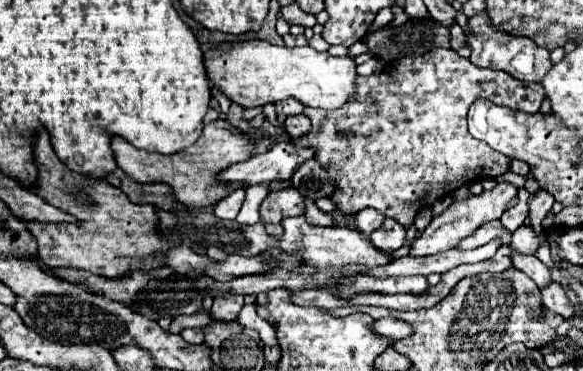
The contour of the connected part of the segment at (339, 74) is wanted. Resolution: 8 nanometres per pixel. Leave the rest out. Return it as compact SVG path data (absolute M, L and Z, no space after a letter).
M260 39L222 43L222 53L214 53L214 47L208 49L204 53L204 63L210 81L230 101L244 107L260 107L264 103L294 97L310 107L342 109L356 93L356 61L348 55L332 57L326 51L316 51L308 45L288 49Z

